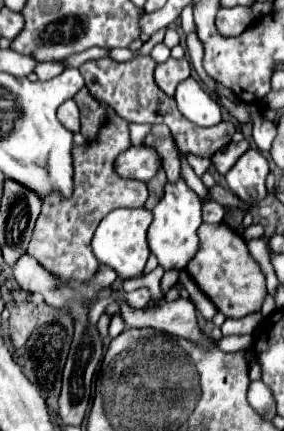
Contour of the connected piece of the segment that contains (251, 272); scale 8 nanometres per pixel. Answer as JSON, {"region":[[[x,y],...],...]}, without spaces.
{"region":[[[201,224],[199,230],[199,254],[187,266],[189,274],[197,286],[211,298],[211,302],[229,318],[243,318],[251,312],[261,310],[263,298],[267,294],[265,276],[259,264],[247,250],[245,240],[231,230],[227,224]]]}

